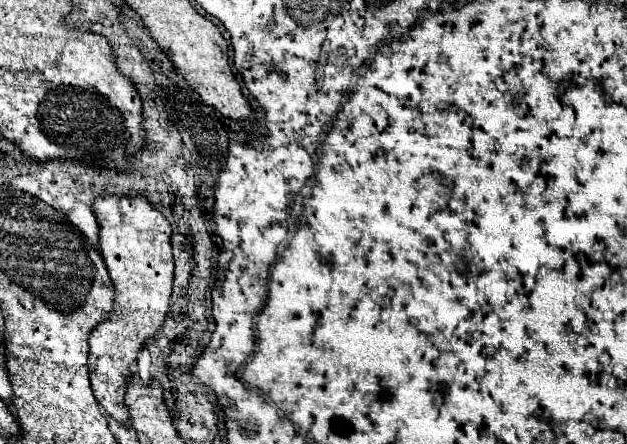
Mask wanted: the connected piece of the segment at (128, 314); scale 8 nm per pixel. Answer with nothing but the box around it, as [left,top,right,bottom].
[88,194,174,424]

